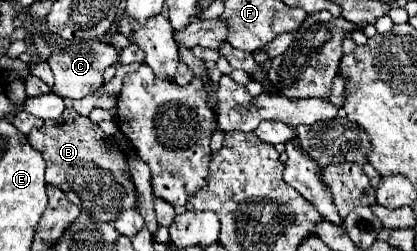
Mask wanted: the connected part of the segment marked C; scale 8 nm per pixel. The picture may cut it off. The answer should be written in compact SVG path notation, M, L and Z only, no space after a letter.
M85 40L81 44L69 44L69 46L53 52L53 56L47 60L47 64L49 64L49 68L53 70L53 76L55 76L55 92L61 98L79 100L79 98L93 94L103 84L105 68L115 64L117 60L119 60L119 54L109 42Z

